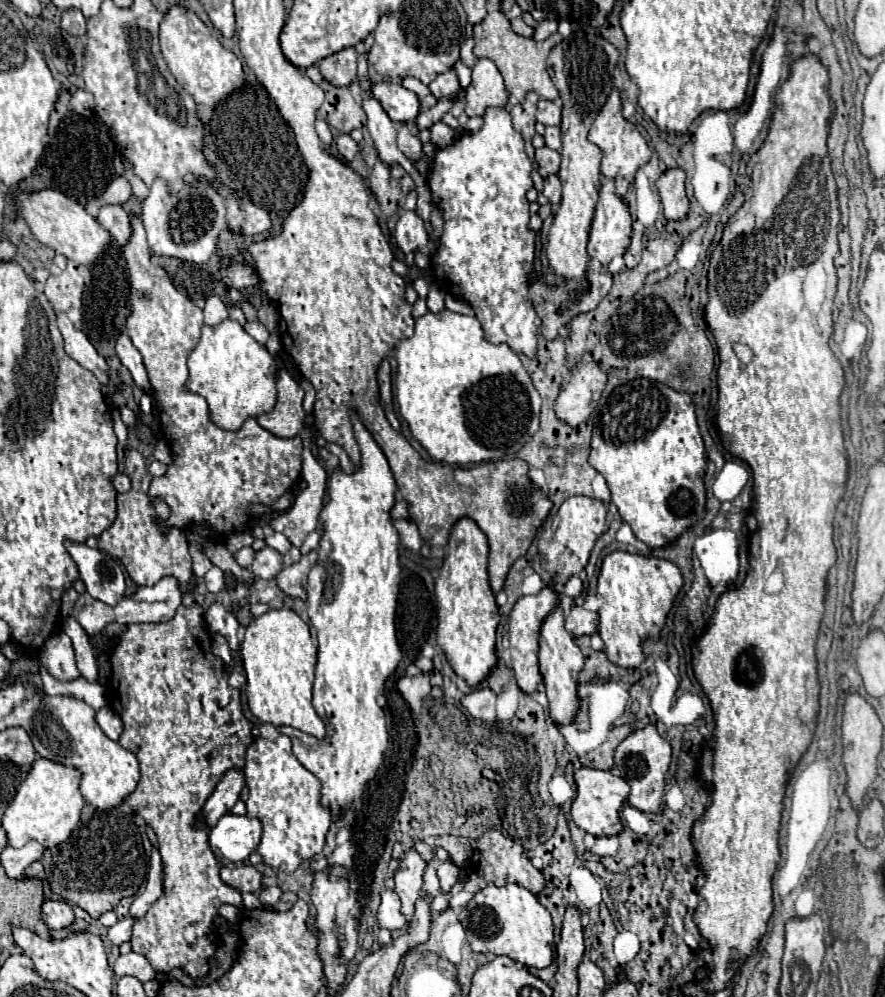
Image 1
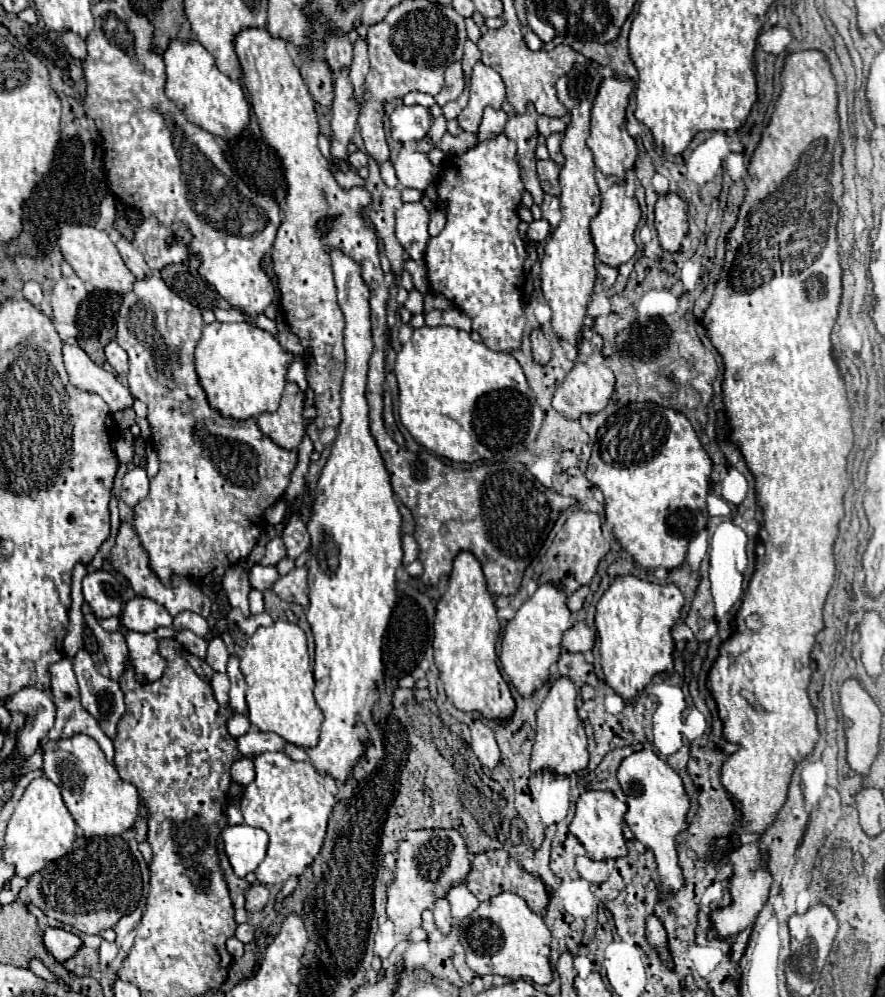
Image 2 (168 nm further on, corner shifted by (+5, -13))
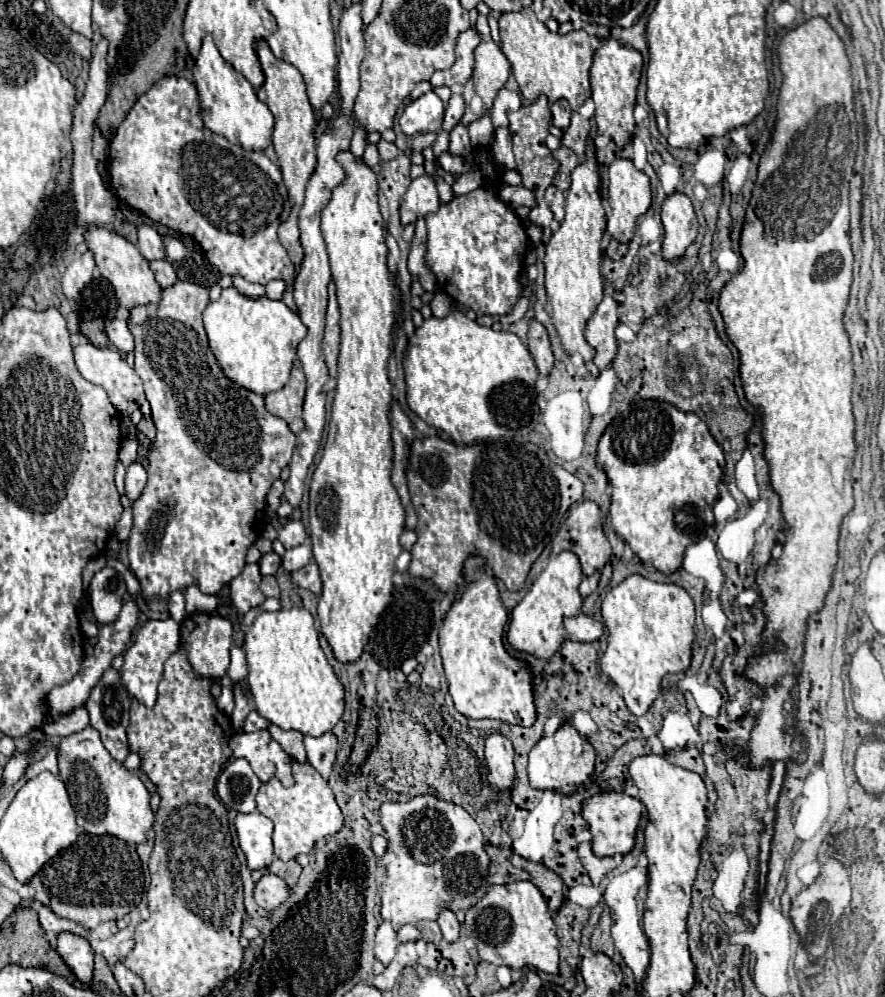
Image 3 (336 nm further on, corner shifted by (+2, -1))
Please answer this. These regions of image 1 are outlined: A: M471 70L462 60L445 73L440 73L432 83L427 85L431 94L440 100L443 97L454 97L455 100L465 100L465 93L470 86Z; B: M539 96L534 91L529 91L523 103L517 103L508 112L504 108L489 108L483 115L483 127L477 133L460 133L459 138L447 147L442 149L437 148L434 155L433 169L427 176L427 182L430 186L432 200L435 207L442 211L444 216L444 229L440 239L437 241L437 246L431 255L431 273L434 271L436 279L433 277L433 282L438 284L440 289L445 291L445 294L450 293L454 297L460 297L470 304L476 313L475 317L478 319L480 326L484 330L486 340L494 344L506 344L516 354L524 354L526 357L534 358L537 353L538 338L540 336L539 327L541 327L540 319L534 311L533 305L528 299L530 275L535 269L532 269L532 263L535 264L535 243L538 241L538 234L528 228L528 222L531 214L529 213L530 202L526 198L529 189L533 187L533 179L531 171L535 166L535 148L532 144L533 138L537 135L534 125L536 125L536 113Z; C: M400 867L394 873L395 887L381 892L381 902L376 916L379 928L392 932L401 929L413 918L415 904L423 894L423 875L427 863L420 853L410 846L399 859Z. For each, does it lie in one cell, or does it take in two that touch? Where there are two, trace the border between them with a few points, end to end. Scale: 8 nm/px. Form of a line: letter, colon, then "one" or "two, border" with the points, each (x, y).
A: two, border (454, 67), (459, 81), (459, 89), (454, 96)
B: two, border (509, 111), (513, 128), (523, 139), (526, 154), (534, 163)
C: two, border (393, 889), (400, 901), (400, 911), (408, 919)

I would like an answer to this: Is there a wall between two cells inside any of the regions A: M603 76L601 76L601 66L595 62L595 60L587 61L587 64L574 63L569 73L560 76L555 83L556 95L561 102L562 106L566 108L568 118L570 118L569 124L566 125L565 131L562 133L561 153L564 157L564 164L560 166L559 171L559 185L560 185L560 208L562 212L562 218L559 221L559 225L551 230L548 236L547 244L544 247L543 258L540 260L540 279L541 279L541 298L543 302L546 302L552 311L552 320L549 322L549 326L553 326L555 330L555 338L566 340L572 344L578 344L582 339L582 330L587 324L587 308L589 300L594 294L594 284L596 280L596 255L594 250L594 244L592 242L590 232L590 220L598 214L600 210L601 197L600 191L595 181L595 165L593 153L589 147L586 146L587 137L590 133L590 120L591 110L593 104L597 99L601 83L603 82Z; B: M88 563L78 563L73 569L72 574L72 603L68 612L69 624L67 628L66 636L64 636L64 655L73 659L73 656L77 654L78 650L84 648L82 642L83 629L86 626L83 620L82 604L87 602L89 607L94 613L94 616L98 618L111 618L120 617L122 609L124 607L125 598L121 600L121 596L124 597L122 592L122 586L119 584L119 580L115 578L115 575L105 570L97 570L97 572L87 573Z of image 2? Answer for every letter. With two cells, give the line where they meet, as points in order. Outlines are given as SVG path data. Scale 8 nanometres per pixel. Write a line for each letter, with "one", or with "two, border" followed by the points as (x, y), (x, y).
A: one
B: two, border (88, 573), (81, 581), (81, 593), (84, 601)

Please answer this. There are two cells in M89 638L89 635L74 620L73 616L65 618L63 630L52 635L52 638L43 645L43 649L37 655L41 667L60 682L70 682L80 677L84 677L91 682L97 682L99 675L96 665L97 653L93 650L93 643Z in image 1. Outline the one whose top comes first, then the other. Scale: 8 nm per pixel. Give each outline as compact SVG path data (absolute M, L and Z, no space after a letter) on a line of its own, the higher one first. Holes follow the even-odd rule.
M73 616L64 619L63 630L72 640L76 664L81 677L91 682L97 682L99 675L96 665L97 653L93 650L93 643L91 643L89 635L74 620Z
M64 630L52 635L37 656L41 667L60 682L70 682L81 677L72 640Z

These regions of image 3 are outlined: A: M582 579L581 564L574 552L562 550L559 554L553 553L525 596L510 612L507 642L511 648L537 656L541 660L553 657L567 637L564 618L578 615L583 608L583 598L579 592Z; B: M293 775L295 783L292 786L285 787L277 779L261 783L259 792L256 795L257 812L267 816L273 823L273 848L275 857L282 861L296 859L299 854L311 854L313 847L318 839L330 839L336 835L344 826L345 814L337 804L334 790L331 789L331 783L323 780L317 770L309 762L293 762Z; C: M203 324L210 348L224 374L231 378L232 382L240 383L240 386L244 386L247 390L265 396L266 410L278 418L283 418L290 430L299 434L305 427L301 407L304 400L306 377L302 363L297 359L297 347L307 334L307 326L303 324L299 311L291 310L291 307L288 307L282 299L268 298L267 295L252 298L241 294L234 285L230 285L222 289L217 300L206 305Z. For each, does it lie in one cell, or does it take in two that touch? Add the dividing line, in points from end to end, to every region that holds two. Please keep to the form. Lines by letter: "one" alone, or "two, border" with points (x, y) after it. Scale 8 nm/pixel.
A: one
B: one
C: two, border (296, 359), (292, 362), (290, 375), (286, 383), (279, 389), (270, 391), (266, 396)

